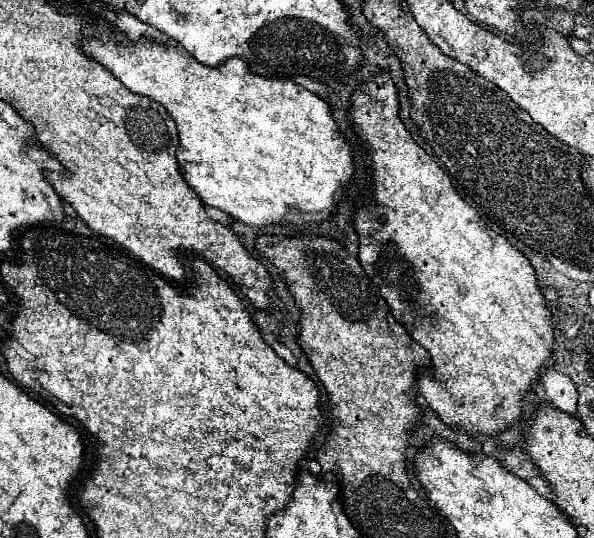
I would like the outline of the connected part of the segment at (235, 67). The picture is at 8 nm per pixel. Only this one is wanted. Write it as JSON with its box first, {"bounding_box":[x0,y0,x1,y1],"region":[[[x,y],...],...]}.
{"bounding_box":[85,32,355,226],"region":[[[115,32],[111,36],[103,36],[103,38],[89,38],[85,40],[85,54],[89,54],[93,60],[101,62],[115,78],[119,78],[131,92],[147,96],[151,100],[157,100],[159,104],[163,104],[167,108],[167,112],[171,114],[171,118],[177,124],[177,132],[179,132],[179,150],[177,150],[177,162],[185,174],[187,184],[191,184],[191,188],[201,196],[201,200],[207,206],[219,208],[227,214],[231,214],[235,220],[241,220],[249,226],[271,226],[271,224],[285,224],[285,226],[311,226],[311,224],[321,224],[325,222],[325,218],[329,214],[333,214],[337,210],[339,200],[335,198],[337,190],[347,190],[347,186],[353,182],[355,176],[355,162],[353,162],[353,144],[347,142],[347,138],[341,136],[341,130],[333,118],[333,112],[329,108],[329,104],[325,100],[321,100],[317,94],[305,90],[301,84],[295,84],[293,80],[283,80],[283,78],[261,78],[255,76],[247,70],[247,62],[241,58],[231,58],[227,64],[221,64],[219,68],[209,68],[203,66],[201,62],[197,62],[191,56],[181,54],[181,50],[177,50],[175,46],[161,46],[161,44],[137,44],[133,40],[127,38],[125,32]]]}

